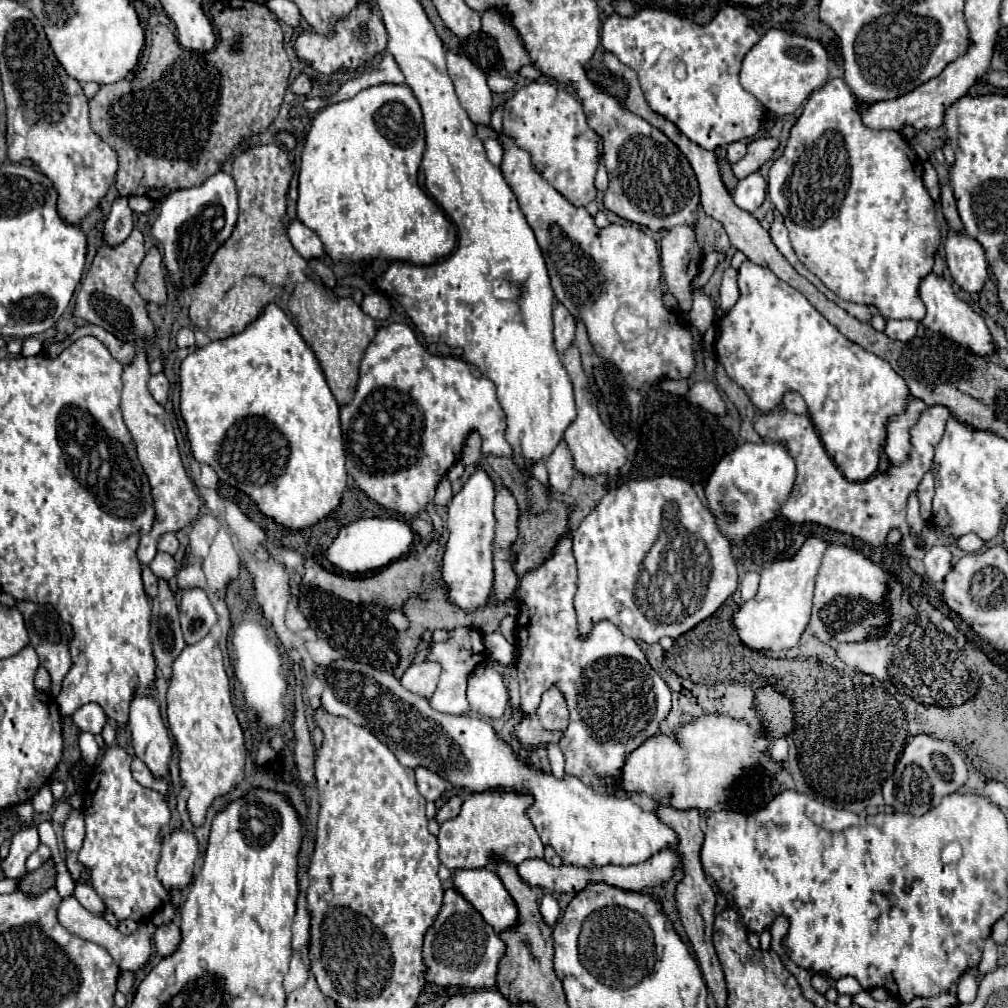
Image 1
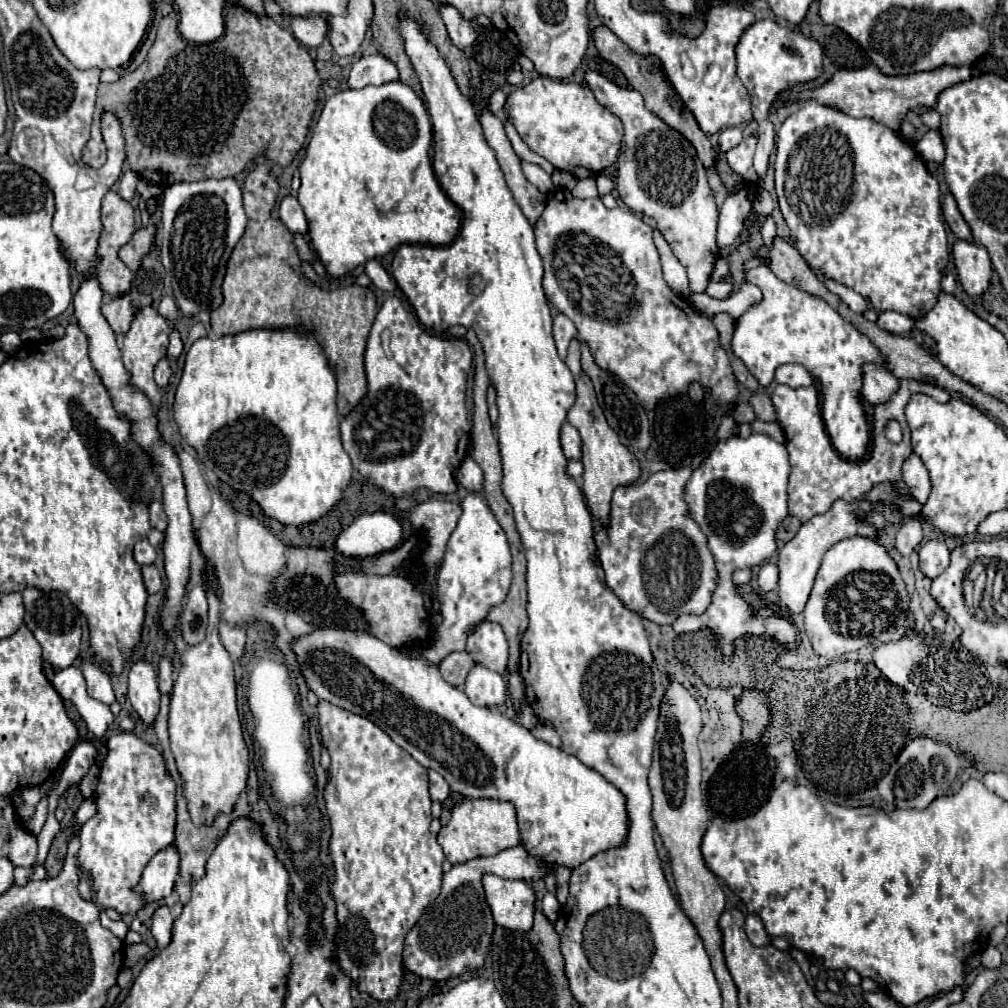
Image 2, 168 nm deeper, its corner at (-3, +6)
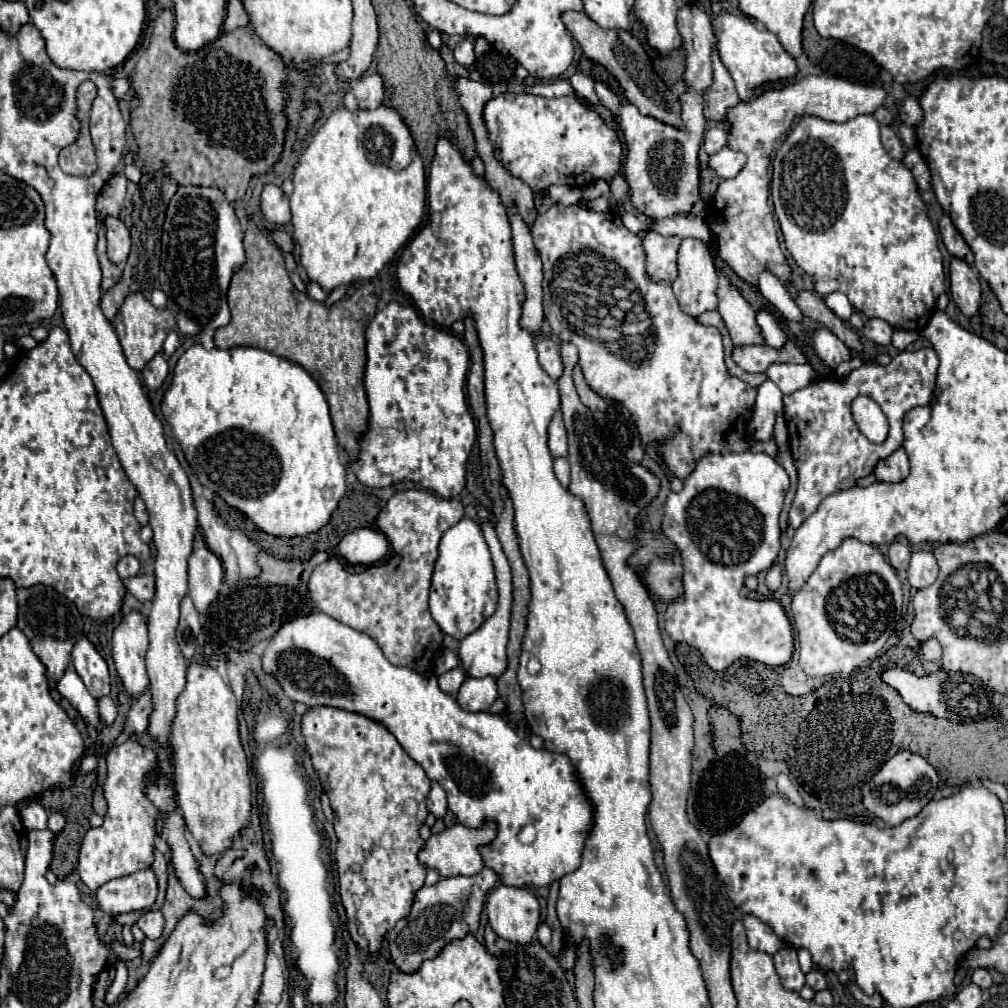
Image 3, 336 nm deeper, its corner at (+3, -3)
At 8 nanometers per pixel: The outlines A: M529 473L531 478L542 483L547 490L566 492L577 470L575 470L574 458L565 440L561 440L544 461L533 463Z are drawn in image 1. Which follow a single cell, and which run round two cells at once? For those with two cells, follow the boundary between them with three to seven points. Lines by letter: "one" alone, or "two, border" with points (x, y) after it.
A: two, border (544, 461), (548, 476), (552, 490)

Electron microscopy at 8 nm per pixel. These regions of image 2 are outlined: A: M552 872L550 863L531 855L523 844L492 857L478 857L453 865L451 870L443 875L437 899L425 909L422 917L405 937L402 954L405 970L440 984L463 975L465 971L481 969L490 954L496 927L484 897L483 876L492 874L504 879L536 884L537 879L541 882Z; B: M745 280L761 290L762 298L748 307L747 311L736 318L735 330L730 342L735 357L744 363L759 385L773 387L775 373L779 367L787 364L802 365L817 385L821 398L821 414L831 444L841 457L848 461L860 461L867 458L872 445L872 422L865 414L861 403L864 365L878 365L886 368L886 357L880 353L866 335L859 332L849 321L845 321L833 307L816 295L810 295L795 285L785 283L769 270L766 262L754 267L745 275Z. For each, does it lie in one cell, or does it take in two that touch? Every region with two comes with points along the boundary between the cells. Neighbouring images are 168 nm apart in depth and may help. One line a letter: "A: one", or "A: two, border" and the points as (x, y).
A: one
B: one

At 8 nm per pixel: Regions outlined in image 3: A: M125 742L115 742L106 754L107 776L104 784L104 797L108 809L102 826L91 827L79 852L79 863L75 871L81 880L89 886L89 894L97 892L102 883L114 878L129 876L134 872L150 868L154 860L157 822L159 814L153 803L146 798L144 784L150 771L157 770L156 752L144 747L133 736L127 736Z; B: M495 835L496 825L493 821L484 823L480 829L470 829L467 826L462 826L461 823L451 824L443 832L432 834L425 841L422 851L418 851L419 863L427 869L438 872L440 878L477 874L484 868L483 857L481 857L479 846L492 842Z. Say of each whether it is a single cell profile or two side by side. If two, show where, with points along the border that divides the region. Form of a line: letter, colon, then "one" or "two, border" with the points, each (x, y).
A: one
B: one

